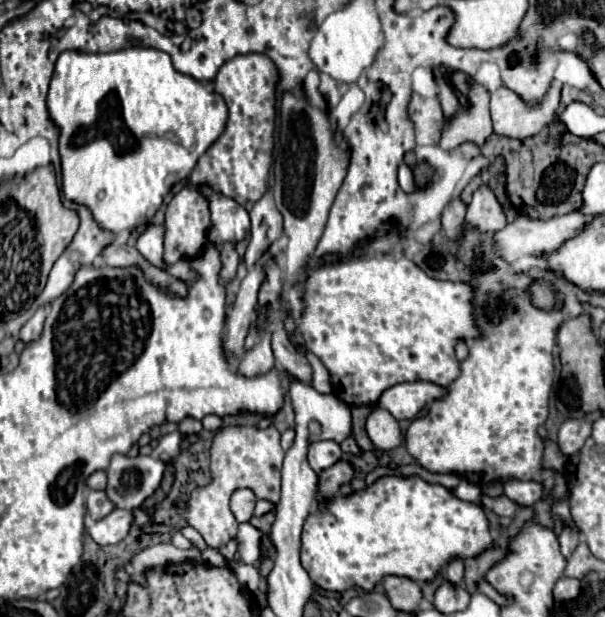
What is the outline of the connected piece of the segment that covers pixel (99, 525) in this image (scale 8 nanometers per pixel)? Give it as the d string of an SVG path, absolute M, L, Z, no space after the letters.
M113 510L113 512L111 512L109 516L105 516L103 520L93 522L93 524L87 528L87 534L91 536L91 540L93 540L97 546L117 544L117 542L121 542L121 540L127 536L131 522L133 522L131 512L127 512L127 510Z

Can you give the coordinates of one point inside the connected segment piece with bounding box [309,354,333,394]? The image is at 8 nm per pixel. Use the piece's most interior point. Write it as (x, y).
(321, 380)

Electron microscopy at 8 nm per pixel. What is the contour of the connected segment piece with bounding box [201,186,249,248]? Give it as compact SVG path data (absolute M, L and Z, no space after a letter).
M201 188L201 192L209 200L211 208L211 232L209 240L223 248L223 244L231 242L237 244L249 236L249 214L243 206L239 206L235 200L225 198L221 194L215 194L211 188Z

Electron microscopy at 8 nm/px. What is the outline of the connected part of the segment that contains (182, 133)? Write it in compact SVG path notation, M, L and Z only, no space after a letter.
M129 46L115 52L77 52L77 50L65 50L55 64L55 74L51 80L49 96L47 96L47 108L53 124L59 128L59 156L61 156L61 180L63 180L63 194L67 200L81 204L91 210L93 220L99 224L99 228L119 234L119 232L135 232L137 226L145 226L151 222L151 218L161 208L165 196L170 192L174 184L188 178L191 170L195 168L197 160L207 152L207 148L221 136L227 124L227 106L225 100L219 94L207 92L201 82L193 80L191 76L185 76L173 68L171 56L157 48L145 48L145 46Z

